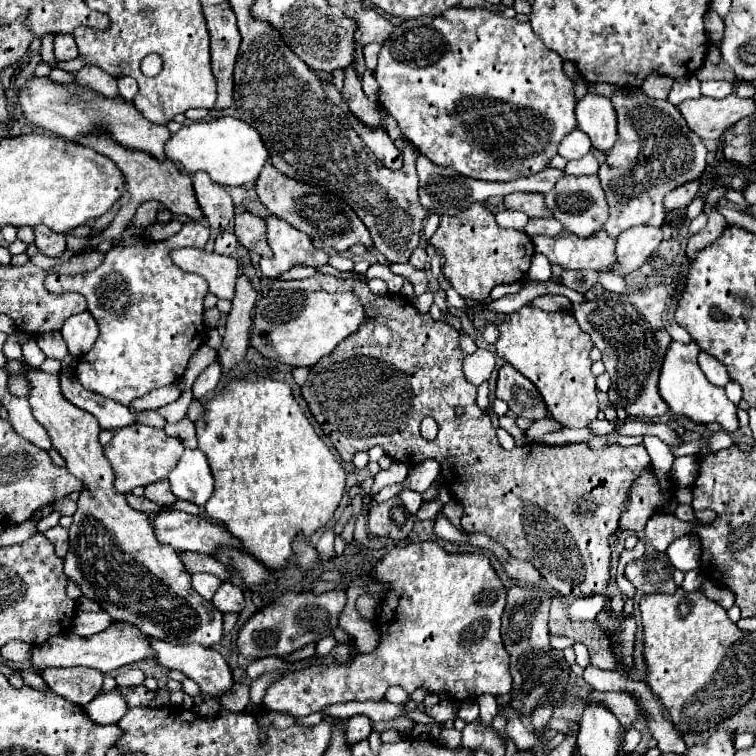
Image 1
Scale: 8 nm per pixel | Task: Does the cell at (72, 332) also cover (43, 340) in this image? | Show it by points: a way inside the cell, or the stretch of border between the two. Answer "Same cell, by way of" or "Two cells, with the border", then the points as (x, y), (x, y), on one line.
Two cells, with the border (61, 331), (62, 337), (64, 337), (64, 341), (66, 341), (67, 343), (69, 354)

